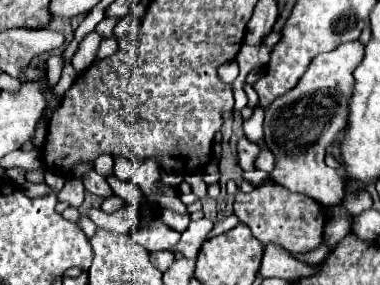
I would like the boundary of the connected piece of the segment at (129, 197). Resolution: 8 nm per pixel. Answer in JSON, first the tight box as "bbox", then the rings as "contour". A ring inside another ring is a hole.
{"bbox":[108,175,144,209],"contour":[[[115,175],[108,177],[108,184],[116,196],[122,198],[126,204],[138,209],[144,201],[141,190],[131,183],[119,181]]]}

